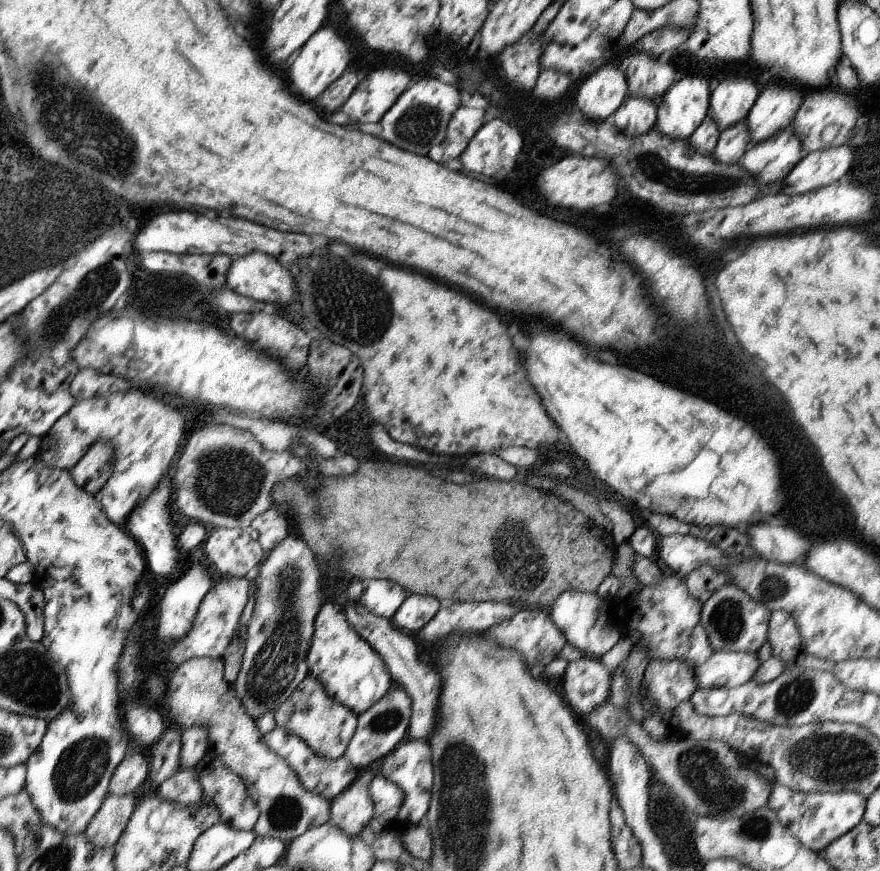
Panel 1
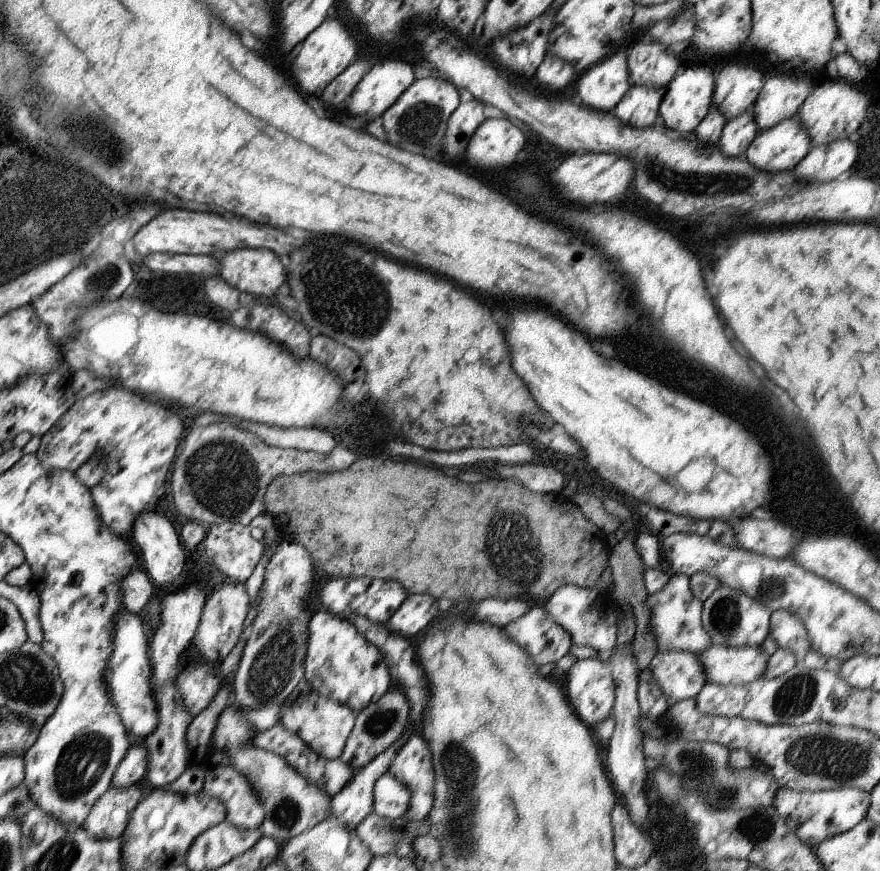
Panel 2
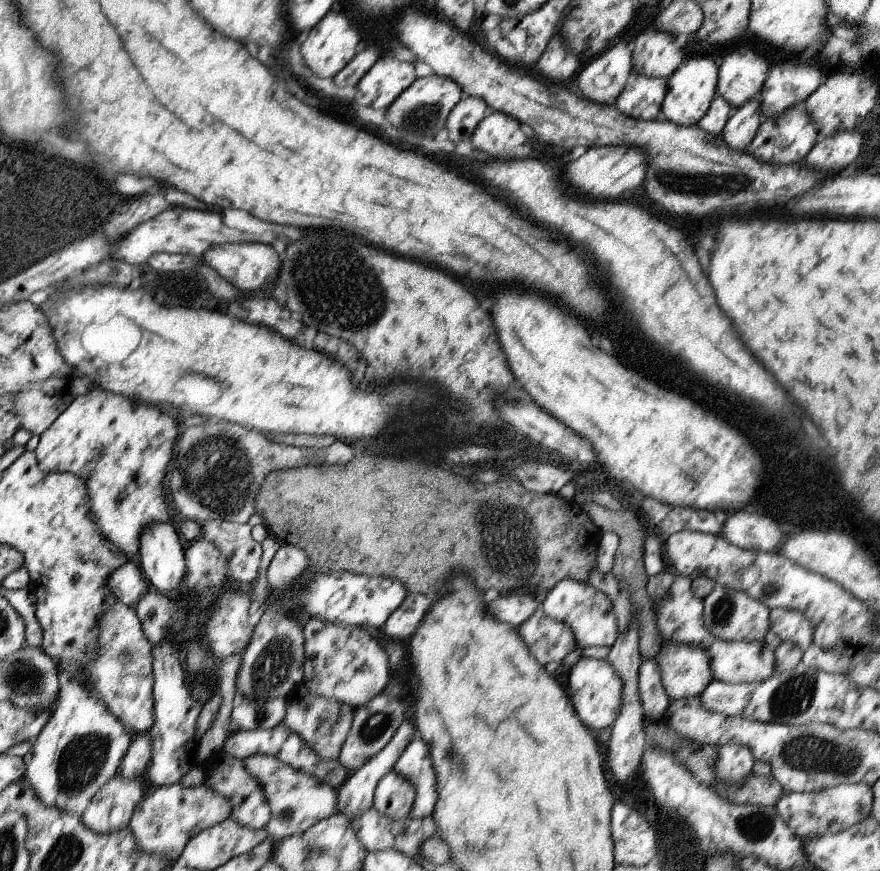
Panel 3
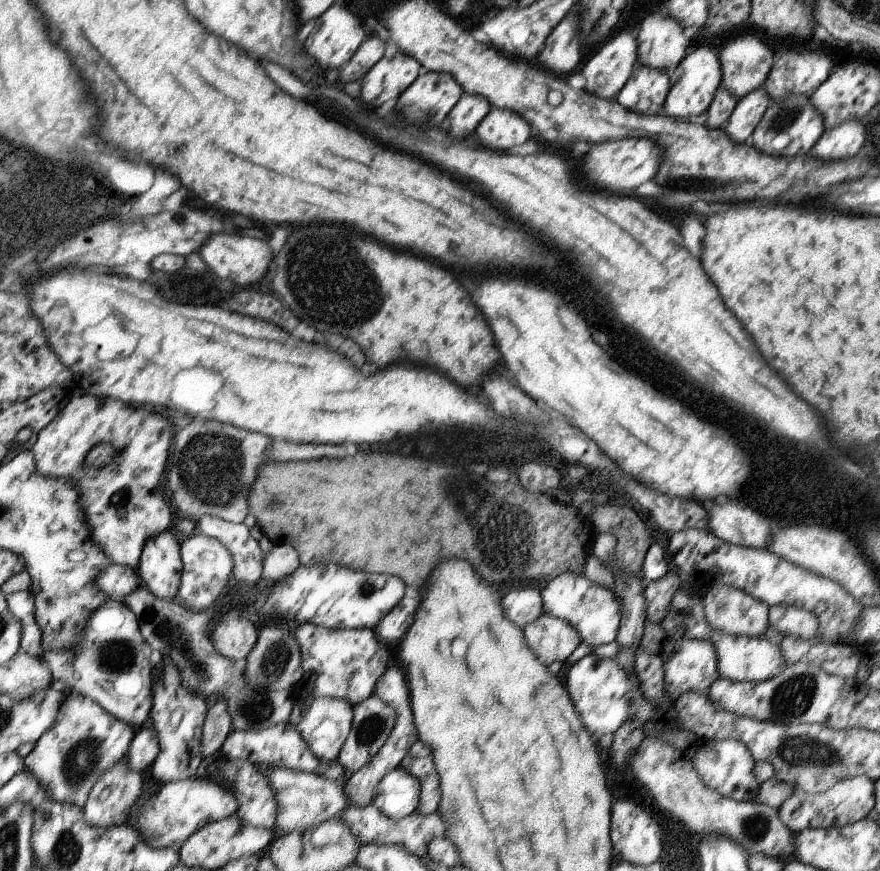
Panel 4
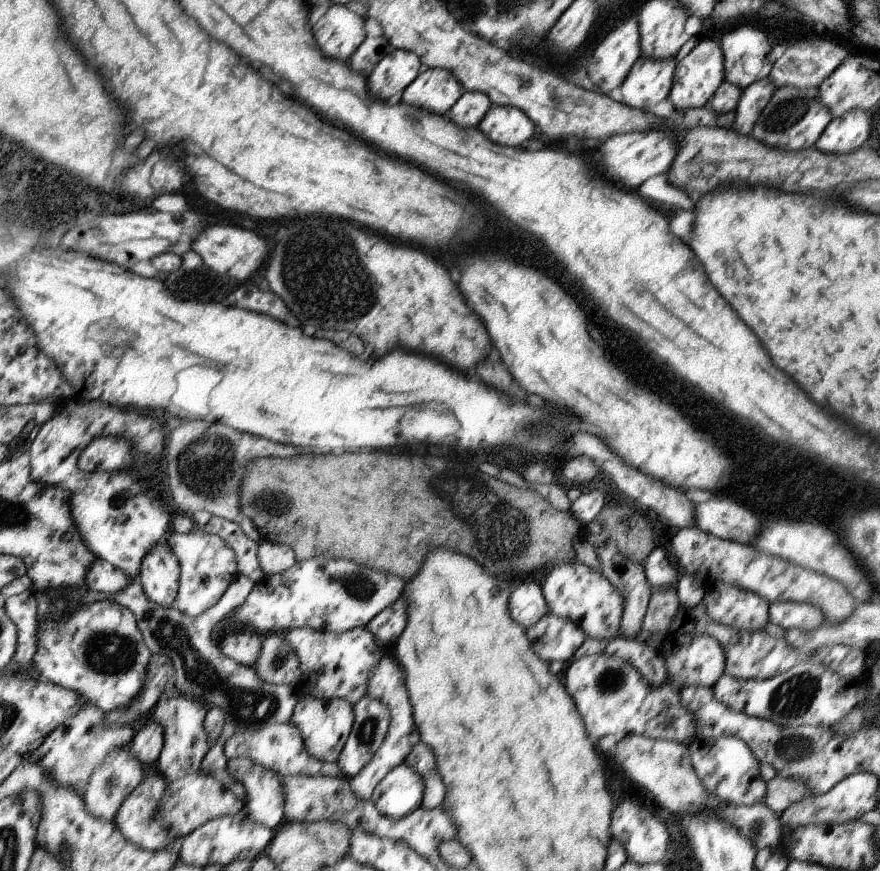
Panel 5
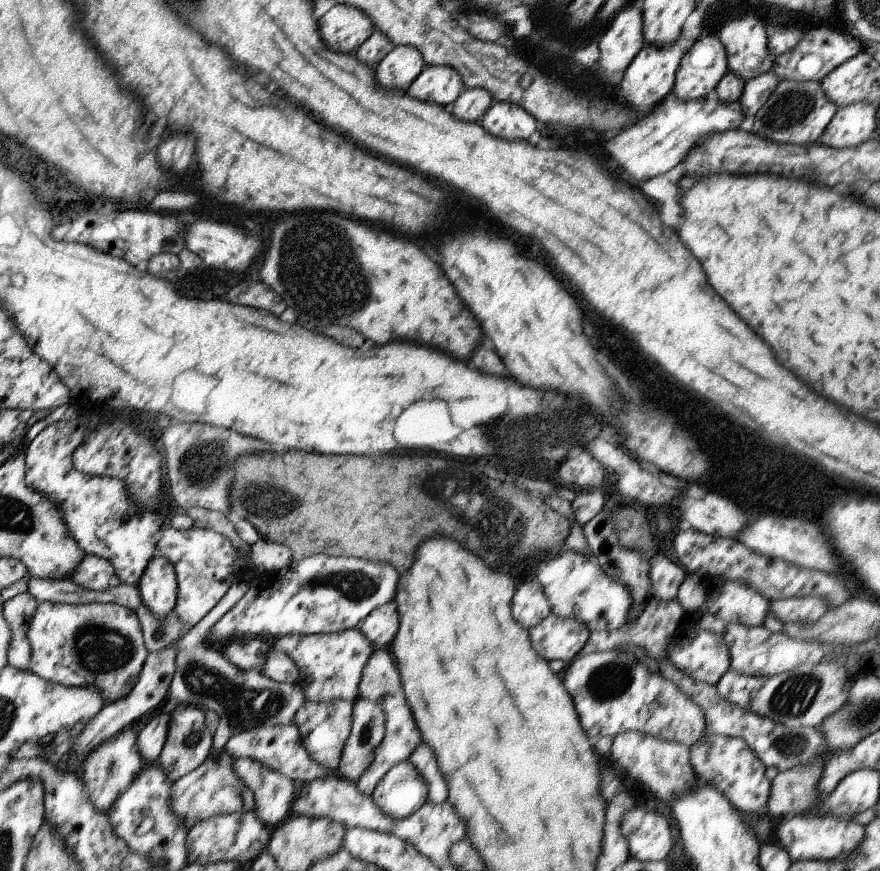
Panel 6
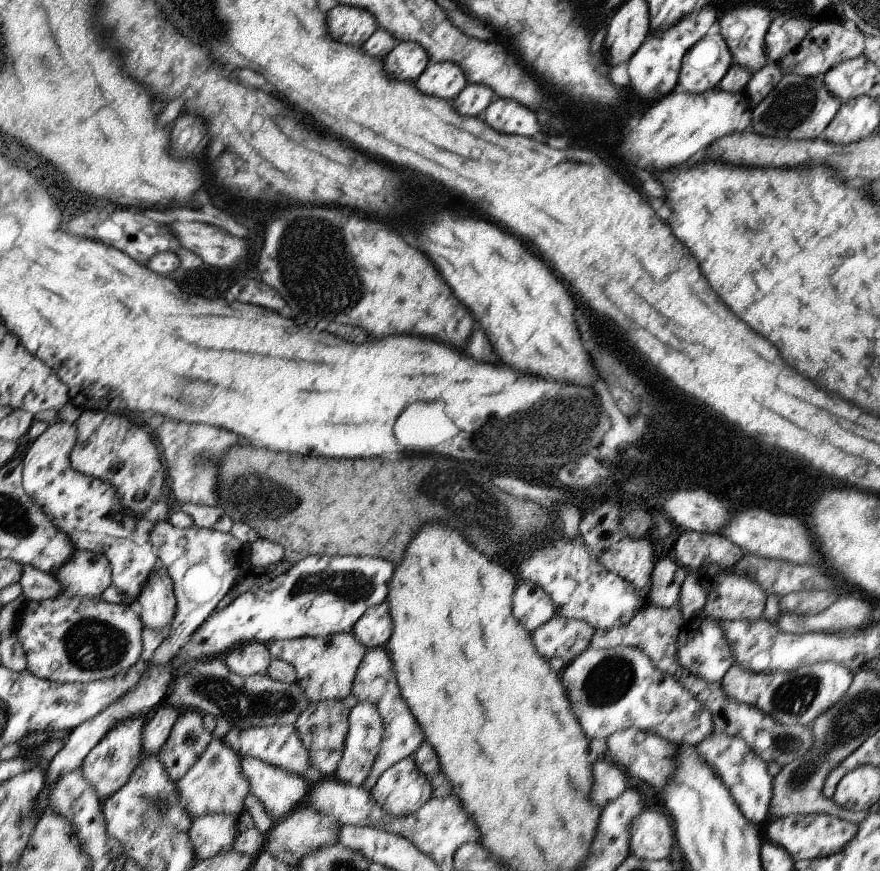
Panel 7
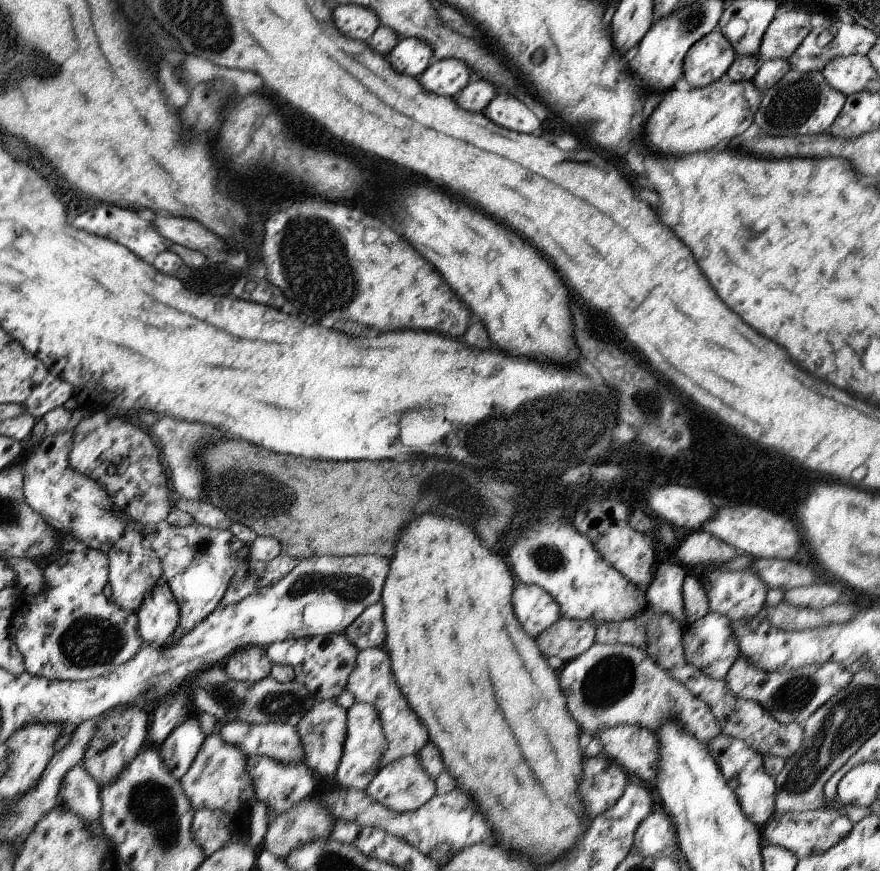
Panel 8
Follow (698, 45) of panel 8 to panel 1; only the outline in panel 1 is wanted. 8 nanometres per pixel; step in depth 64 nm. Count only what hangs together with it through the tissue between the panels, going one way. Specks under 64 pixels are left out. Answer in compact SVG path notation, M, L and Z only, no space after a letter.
M679 75L672 86L658 100L655 128L662 136L672 140L688 140L692 133L704 122L710 109L710 84L702 78L688 78Z

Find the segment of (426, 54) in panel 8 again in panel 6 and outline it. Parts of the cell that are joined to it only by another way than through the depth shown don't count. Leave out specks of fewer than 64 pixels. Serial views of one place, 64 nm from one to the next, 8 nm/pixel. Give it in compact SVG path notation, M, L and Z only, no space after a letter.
M396 45L394 50L380 62L378 80L386 88L408 90L410 84L423 72L425 61L422 54L409 45Z

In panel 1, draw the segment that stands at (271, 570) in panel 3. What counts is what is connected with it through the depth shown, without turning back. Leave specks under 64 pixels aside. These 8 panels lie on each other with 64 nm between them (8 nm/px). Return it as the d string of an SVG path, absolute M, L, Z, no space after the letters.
M289 534L270 550L253 577L256 579L256 590L253 593L255 605L250 624L247 624L240 674L232 686L250 716L257 721L266 712L275 711L285 703L290 694L310 675L309 650L316 632L316 618L320 614L320 570L312 550L308 550L300 538Z

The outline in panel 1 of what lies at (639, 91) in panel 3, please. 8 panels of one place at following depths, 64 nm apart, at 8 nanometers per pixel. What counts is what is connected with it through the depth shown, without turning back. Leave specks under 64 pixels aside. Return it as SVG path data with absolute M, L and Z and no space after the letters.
M628 96L611 117L614 128L630 138L650 132L656 125L657 103L644 96Z

